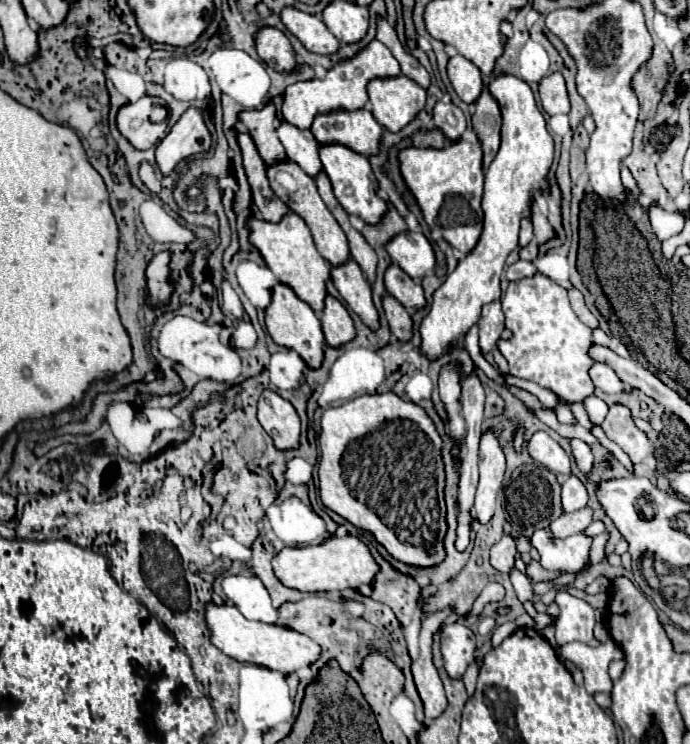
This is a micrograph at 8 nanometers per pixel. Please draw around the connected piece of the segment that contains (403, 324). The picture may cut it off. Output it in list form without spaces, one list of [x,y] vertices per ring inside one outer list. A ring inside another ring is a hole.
[[[389,294],[383,296],[383,310],[385,310],[391,332],[397,336],[397,340],[407,342],[411,338],[411,326],[413,326],[409,312]]]

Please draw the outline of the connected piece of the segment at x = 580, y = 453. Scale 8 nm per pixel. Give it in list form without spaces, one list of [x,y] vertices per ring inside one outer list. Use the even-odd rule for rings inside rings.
[[[569,438],[567,440],[569,446],[571,446],[571,454],[575,458],[575,464],[577,468],[585,474],[585,476],[591,476],[591,472],[595,470],[595,464],[593,464],[593,452],[591,452],[591,446],[579,438]]]

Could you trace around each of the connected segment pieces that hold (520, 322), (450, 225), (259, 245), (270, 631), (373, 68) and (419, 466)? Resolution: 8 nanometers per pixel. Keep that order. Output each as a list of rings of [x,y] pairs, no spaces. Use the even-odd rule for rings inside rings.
[[[537,272],[531,278],[509,282],[501,304],[505,328],[513,330],[513,338],[499,338],[497,348],[509,362],[509,372],[553,390],[563,402],[569,404],[583,402],[583,398],[591,396],[595,388],[587,374],[593,364],[587,356],[591,346],[591,328],[585,326],[573,312],[567,290]]]
[[[465,138],[457,142],[447,142],[443,148],[409,146],[399,152],[401,176],[409,192],[415,196],[427,226],[439,228],[443,238],[463,254],[475,248],[483,228],[481,158],[483,158],[481,144],[469,142]]]
[[[289,212],[281,218],[281,222],[273,224],[267,220],[259,220],[255,214],[251,214],[247,218],[247,230],[249,242],[261,252],[265,264],[273,270],[277,280],[291,286],[295,294],[319,314],[323,310],[323,300],[327,296],[325,282],[329,278],[331,264],[317,252],[305,220],[301,220],[301,216],[297,216],[295,212]]]
[[[205,604],[205,624],[209,630],[209,640],[213,646],[223,650],[227,656],[237,660],[247,660],[277,672],[293,672],[297,668],[309,666],[319,658],[321,648],[305,634],[295,632],[293,628],[281,626],[281,624],[267,624],[267,622],[253,622],[247,620],[241,612],[237,612],[237,606],[229,604]]]
[[[375,38],[363,50],[359,50],[357,56],[353,56],[349,60],[341,60],[333,68],[329,68],[323,80],[311,78],[311,80],[301,80],[301,82],[287,86],[285,98],[283,98],[283,108],[281,108],[283,118],[297,128],[309,128],[315,114],[319,114],[319,112],[329,112],[329,110],[337,110],[337,108],[345,108],[345,110],[363,108],[365,102],[369,100],[367,90],[365,90],[367,82],[375,76],[399,76],[399,72],[401,72],[401,68],[397,64],[397,60],[393,58],[393,54],[389,52],[389,48],[385,48],[385,44],[381,44]]]
[[[395,392],[385,394],[365,394],[355,400],[349,400],[337,408],[329,408],[321,416],[321,432],[319,432],[319,446],[321,446],[321,460],[319,460],[319,494],[321,502],[331,508],[341,518],[349,520],[353,526],[373,534],[373,538],[399,562],[417,566],[417,568],[435,568],[445,560],[445,534],[447,534],[447,506],[445,506],[445,466],[441,458],[443,438],[439,436],[435,422],[429,418],[427,410],[415,402],[399,398]]]

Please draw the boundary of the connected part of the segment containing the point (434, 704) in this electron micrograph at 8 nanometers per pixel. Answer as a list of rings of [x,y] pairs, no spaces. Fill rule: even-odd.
[[[451,608],[441,610],[431,614],[429,618],[423,620],[421,626],[421,634],[419,634],[419,658],[411,664],[411,672],[413,672],[413,680],[417,686],[417,692],[423,700],[423,710],[425,710],[425,718],[433,720],[437,718],[445,708],[447,708],[447,698],[443,692],[443,682],[441,676],[433,664],[433,636],[437,634],[437,630],[441,628],[443,620],[451,614]]]

